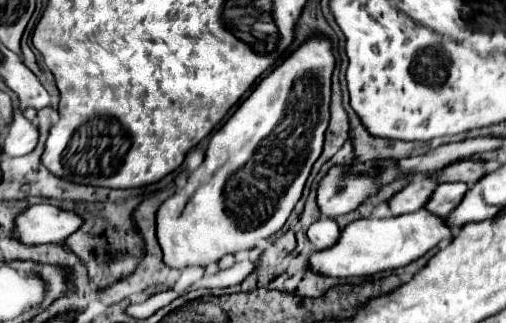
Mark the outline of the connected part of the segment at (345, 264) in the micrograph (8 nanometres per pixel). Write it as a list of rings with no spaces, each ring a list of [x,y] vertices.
[[[427,209],[389,219],[357,219],[341,231],[339,243],[335,243],[325,251],[313,253],[309,265],[313,267],[313,271],[329,277],[375,275],[381,271],[393,271],[405,267],[411,261],[423,257],[429,249],[437,247],[439,241],[451,237],[453,227],[447,223],[447,219],[437,217]]]

